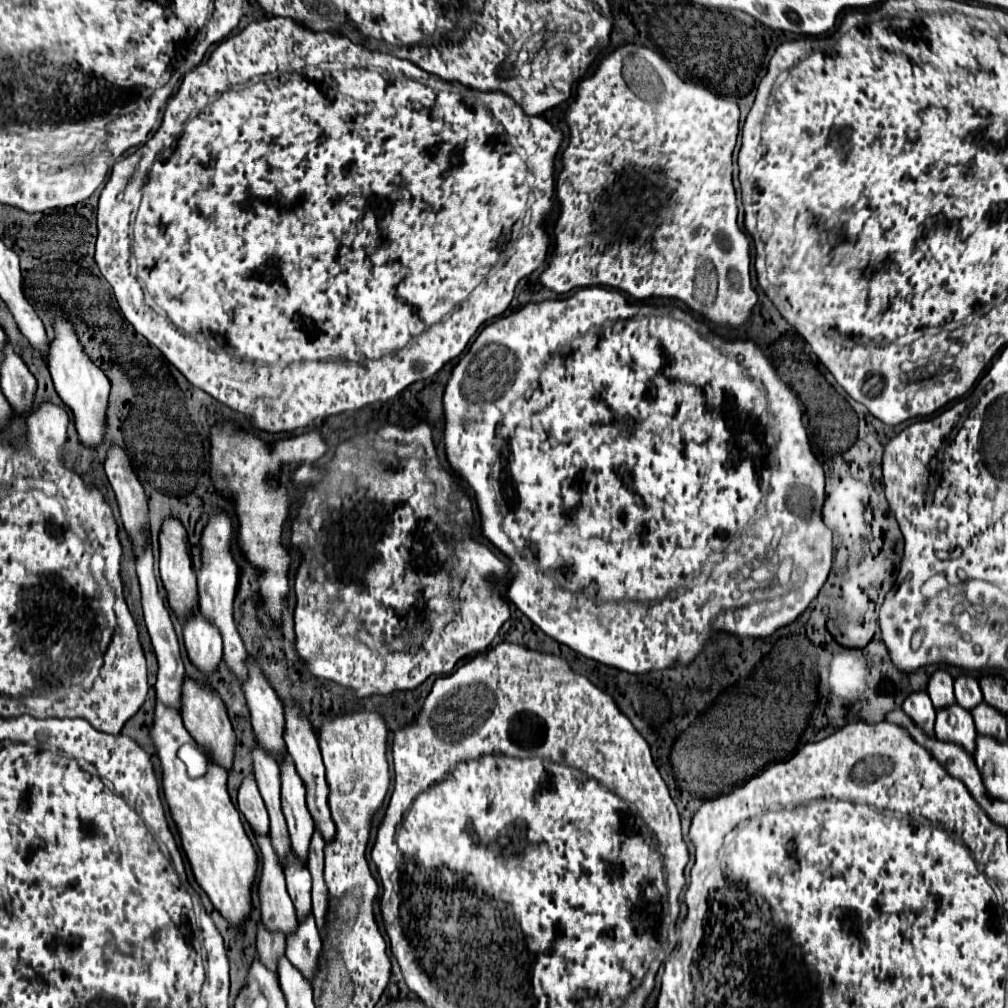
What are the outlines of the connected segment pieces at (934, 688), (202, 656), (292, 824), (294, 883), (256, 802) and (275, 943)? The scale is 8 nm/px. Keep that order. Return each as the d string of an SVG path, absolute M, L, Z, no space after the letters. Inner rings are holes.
M943 669L935 671L933 677L931 677L931 681L929 681L927 693L929 693L935 709L941 709L941 705L949 705L949 701L955 701L951 675L947 671L943 671Z
M197 611L183 623L183 637L189 661L205 675L217 671L223 657L223 641L217 627Z
M291 757L281 761L281 801L283 813L291 833L291 845L301 863L305 865L305 857L309 857L309 837L313 837L313 819L305 805L305 787L299 779Z
M293 851L287 855L287 891L295 905L297 919L305 917L305 913L311 913L311 873L299 863L299 859L293 855Z
M249 775L243 779L239 789L239 811L245 815L247 823L257 835L269 835L269 815L261 793L257 789L255 777Z
M259 925L257 933L257 953L263 965L269 965L277 973L277 957L285 955L285 937L279 933L269 933L263 925Z

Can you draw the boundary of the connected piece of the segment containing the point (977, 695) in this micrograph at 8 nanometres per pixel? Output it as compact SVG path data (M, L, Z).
M961 675L955 679L955 697L963 709L973 709L973 705L981 705L983 693L979 683L971 675Z

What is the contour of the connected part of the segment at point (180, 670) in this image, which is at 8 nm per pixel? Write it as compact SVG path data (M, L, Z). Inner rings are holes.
M145 549L143 557L137 561L137 575L139 575L139 581L141 581L145 623L147 623L151 643L153 643L153 649L155 649L155 655L157 655L157 661L159 661L159 673L157 673L157 685L155 685L157 699L161 703L165 703L165 707L173 707L173 709L181 711L181 683L185 681L185 667L183 667L183 661L181 661L181 655L179 655L179 643L177 643L177 635L175 635L173 625L171 625L169 611L167 611L163 599L157 593L157 581L155 581L155 575L153 575L151 549Z

